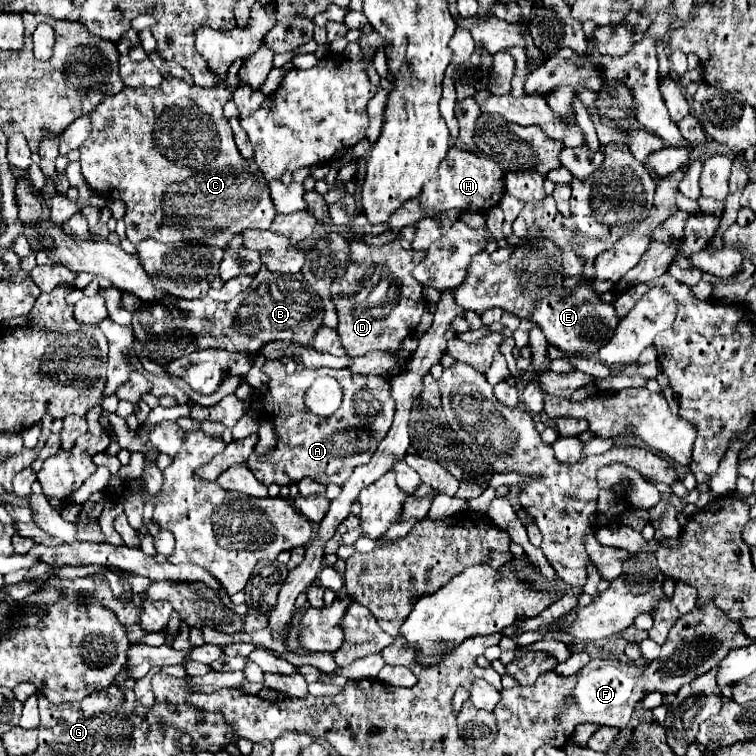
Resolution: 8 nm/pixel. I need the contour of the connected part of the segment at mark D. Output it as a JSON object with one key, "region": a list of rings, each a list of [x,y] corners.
{"region":[[[348,241],[348,265],[346,273],[330,285],[332,303],[338,313],[338,337],[348,357],[366,355],[372,349],[400,349],[402,341],[412,335],[426,311],[426,299],[422,285],[412,277],[412,269],[426,256],[423,250],[406,250],[400,241],[390,241],[381,247],[370,247],[364,241]]]}

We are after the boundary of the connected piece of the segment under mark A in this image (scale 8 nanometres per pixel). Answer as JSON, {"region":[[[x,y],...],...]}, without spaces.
{"region":[[[268,359],[264,363],[266,375],[270,377],[270,389],[268,393],[258,393],[258,401],[260,401],[260,411],[274,423],[274,433],[278,435],[278,443],[274,449],[266,451],[264,455],[258,455],[256,451],[244,461],[248,465],[248,469],[254,473],[254,477],[264,483],[264,485],[290,485],[290,483],[298,483],[304,477],[312,477],[322,485],[342,485],[354,471],[356,465],[364,465],[370,461],[370,457],[376,453],[376,447],[380,445],[380,441],[384,439],[384,435],[388,433],[388,429],[392,427],[392,419],[394,419],[394,399],[390,395],[390,387],[388,381],[384,379],[384,399],[380,403],[380,387],[378,383],[374,385],[366,385],[366,389],[360,387],[360,391],[356,389],[356,393],[344,393],[344,403],[342,407],[332,415],[332,417],[316,417],[310,411],[306,411],[306,407],[302,407],[302,399],[300,399],[300,391],[296,389],[294,381],[290,381],[286,377],[286,365],[280,359]]]}

